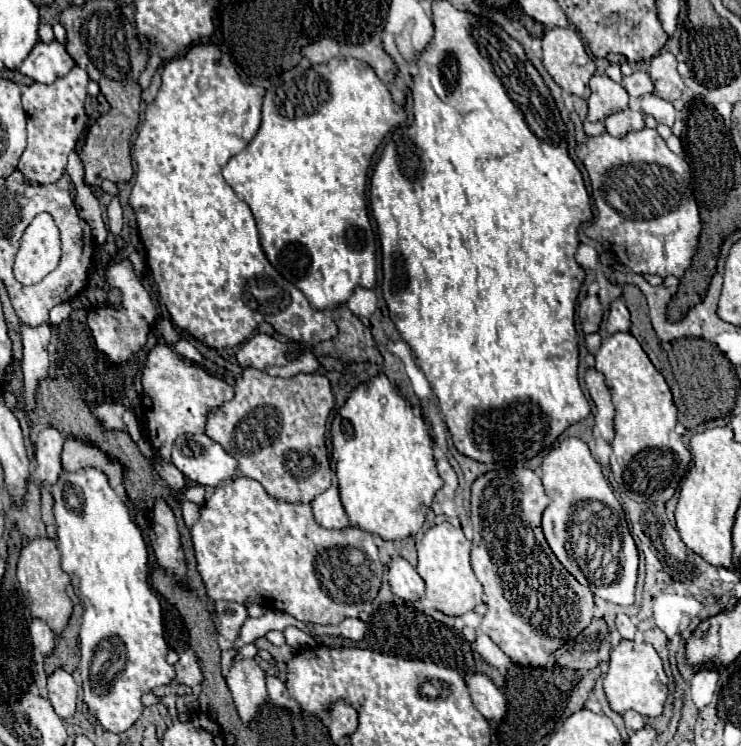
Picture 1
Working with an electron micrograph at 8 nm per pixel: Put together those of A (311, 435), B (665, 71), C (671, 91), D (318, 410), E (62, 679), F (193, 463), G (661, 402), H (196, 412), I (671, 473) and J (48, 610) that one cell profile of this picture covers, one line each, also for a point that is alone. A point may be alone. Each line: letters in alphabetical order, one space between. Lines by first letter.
A D
B C
E
F
G I
H
J

